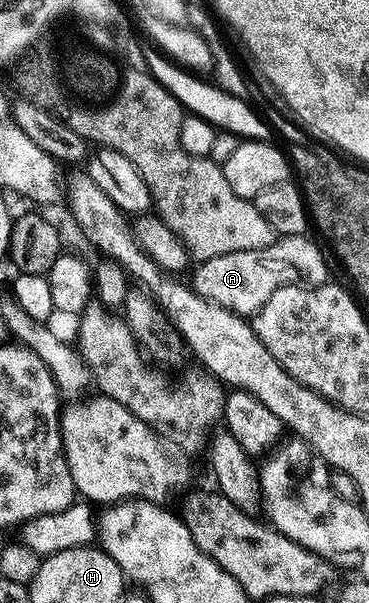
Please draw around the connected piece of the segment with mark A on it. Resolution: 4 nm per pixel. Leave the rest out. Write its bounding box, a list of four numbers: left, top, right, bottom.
[191,235,330,317]

